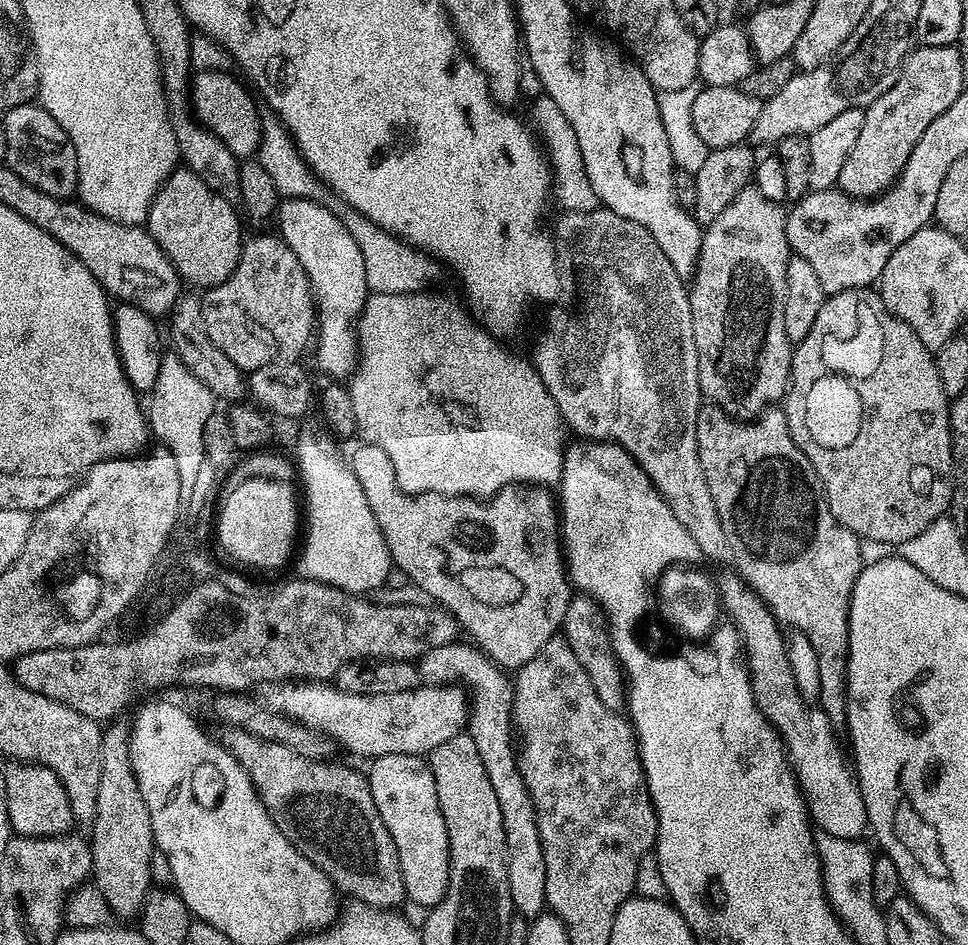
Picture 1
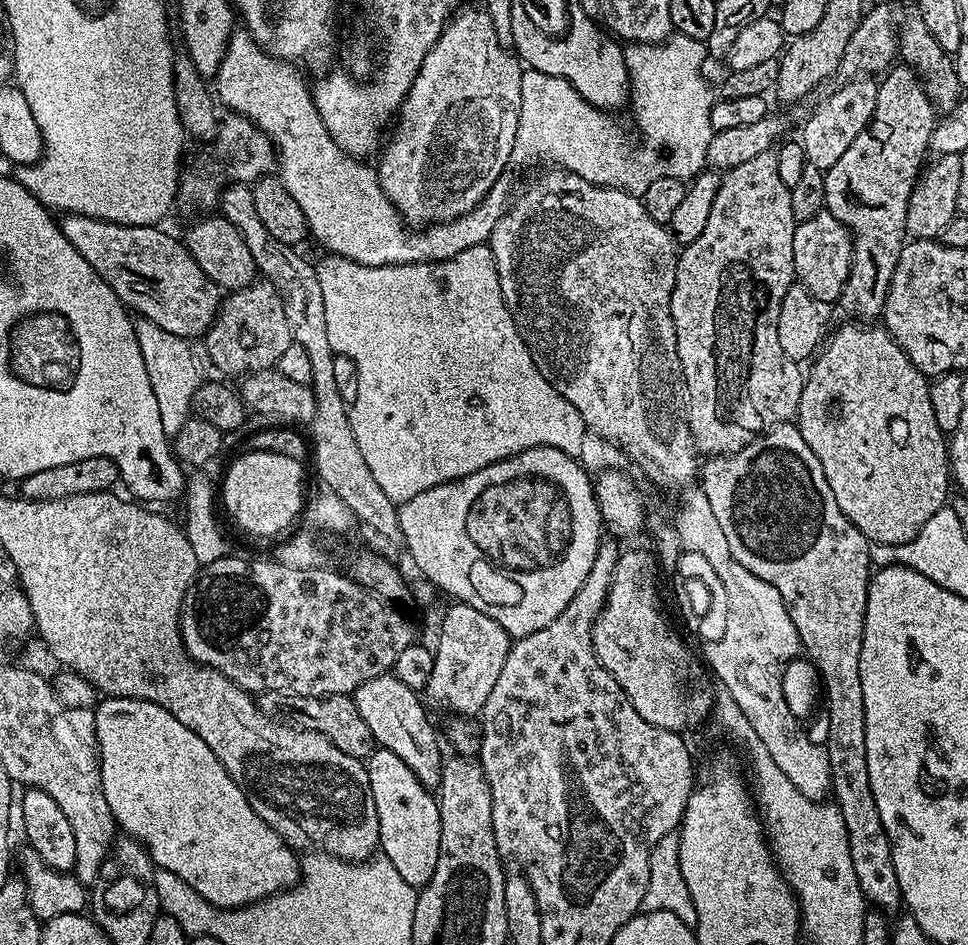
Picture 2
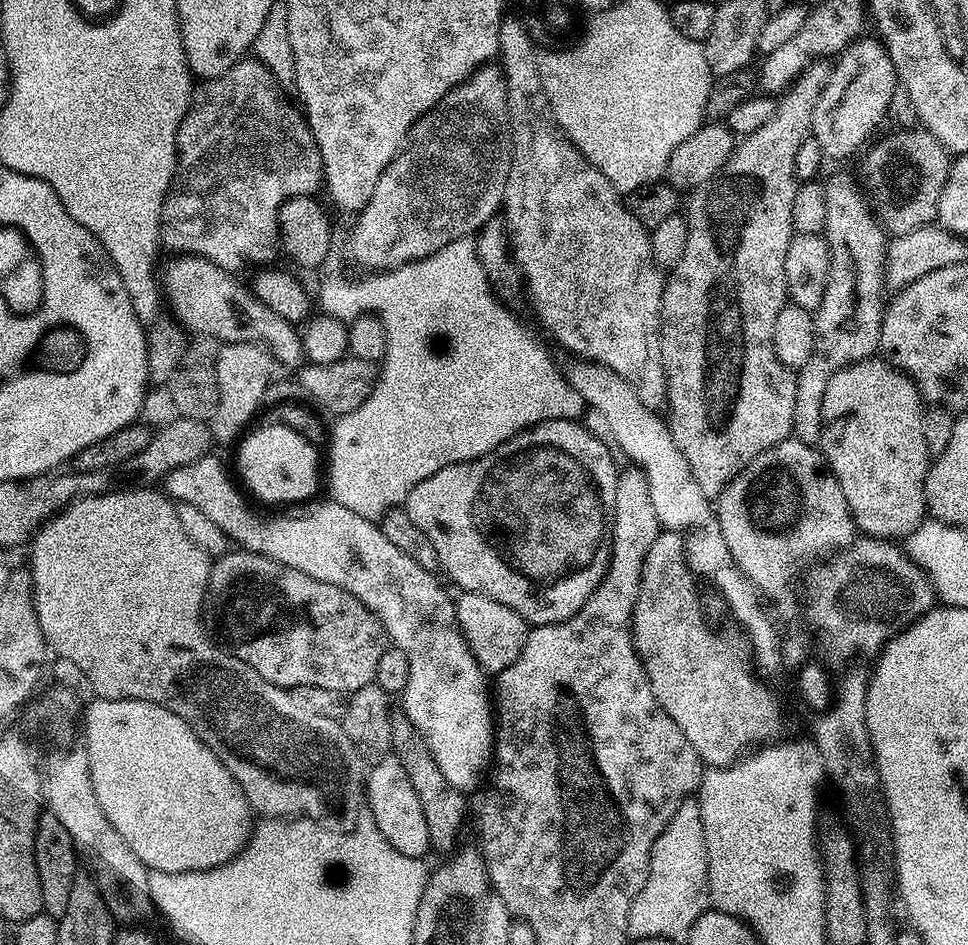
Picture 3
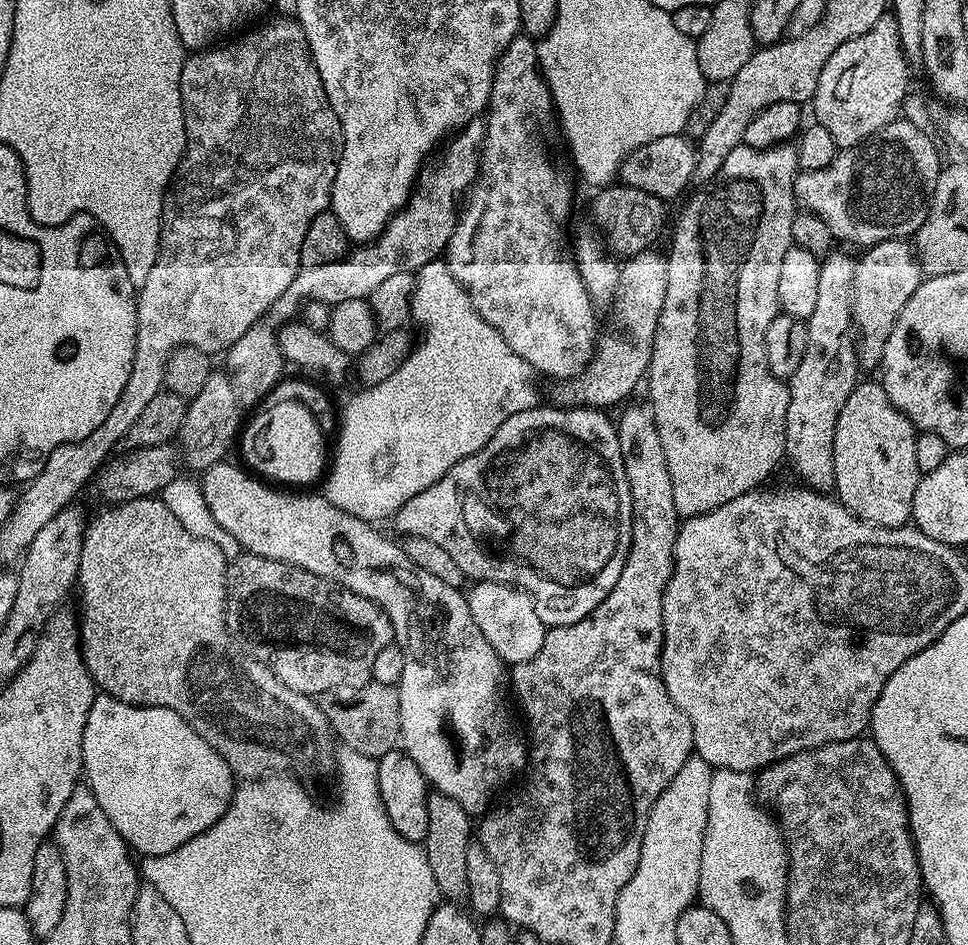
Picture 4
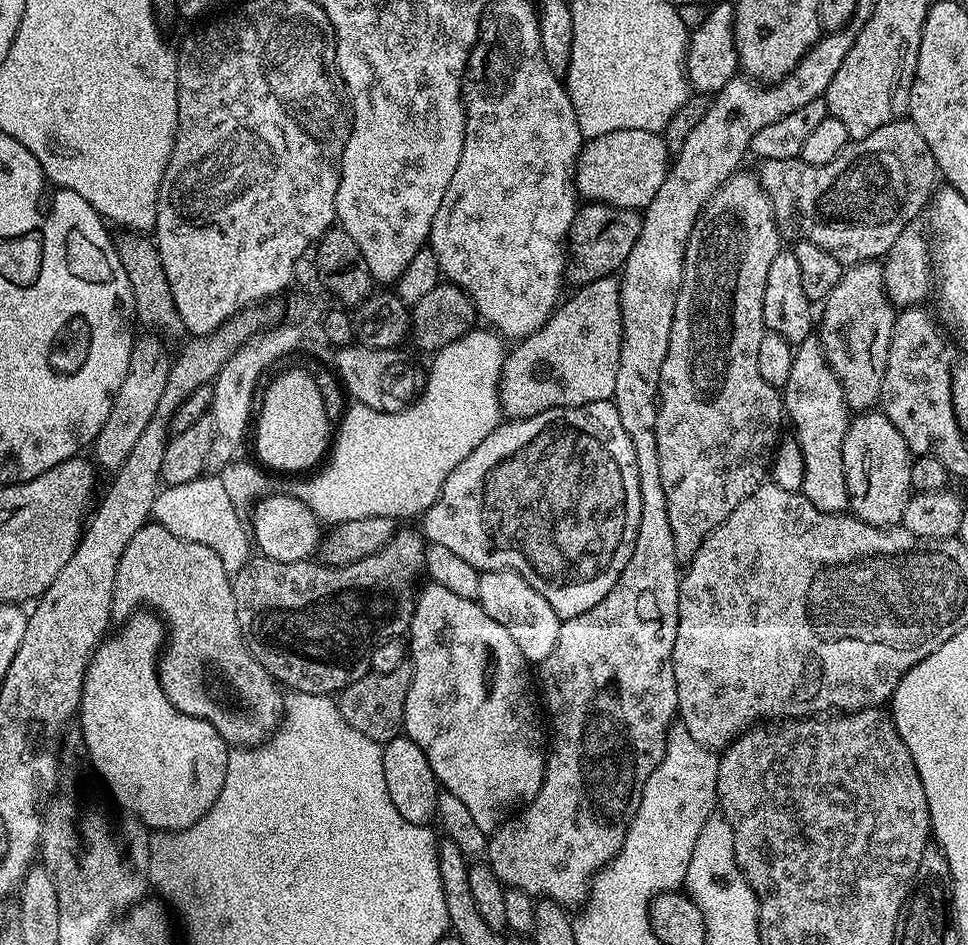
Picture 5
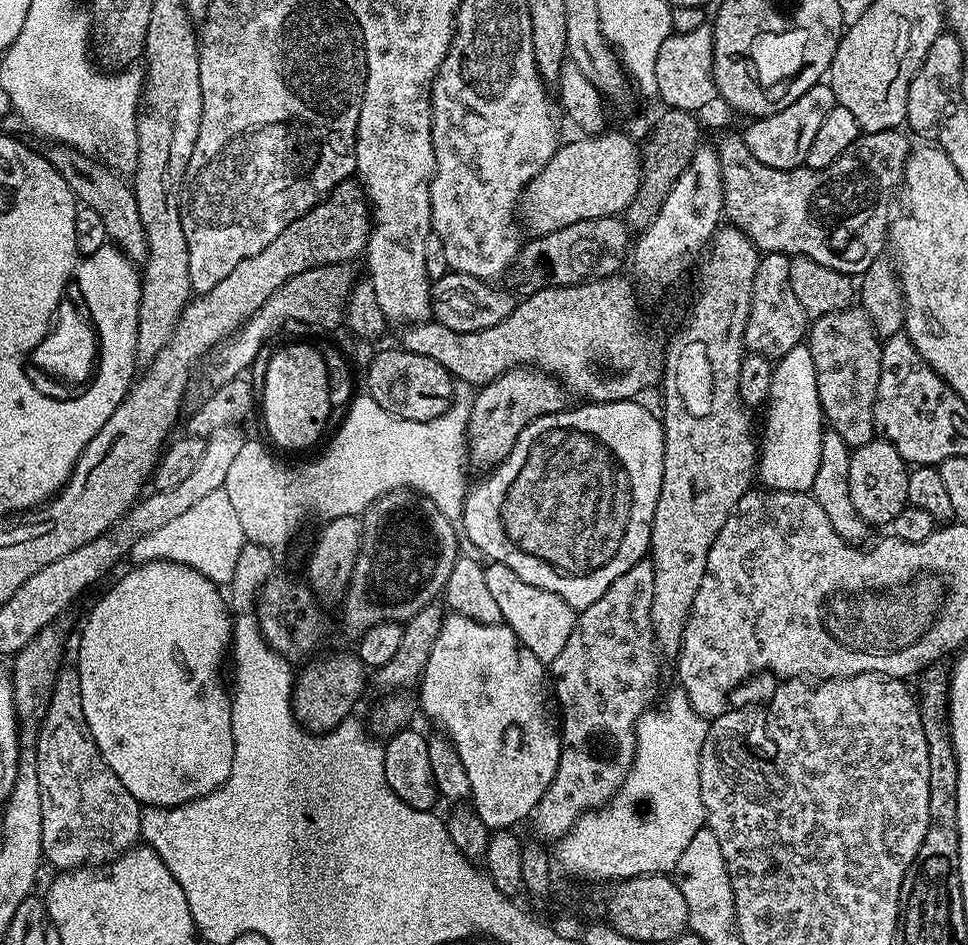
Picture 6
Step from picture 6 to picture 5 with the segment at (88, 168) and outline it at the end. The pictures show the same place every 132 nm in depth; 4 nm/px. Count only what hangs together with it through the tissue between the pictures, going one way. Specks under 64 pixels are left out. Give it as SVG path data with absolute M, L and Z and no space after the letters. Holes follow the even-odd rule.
M125 231L123 235L121 240L119 237L115 241L115 246L122 270L126 270L126 278L130 278L132 310L135 319L139 323L141 320L148 327L145 329L155 330L165 337L183 333L185 326L174 306L174 298L170 294L170 282L166 278L166 270L162 270L162 262L155 243L147 235L138 232Z

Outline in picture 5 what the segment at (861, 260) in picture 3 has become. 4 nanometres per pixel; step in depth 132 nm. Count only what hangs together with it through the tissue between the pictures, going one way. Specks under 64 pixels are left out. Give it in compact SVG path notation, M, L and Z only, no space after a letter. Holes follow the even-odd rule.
M815 335L807 336L795 345L792 357L794 366L790 366L790 378L784 383L782 399L787 423L796 427L794 439L802 450L804 473L800 491L818 506L818 510L847 513L850 497L842 466L842 442L850 427L850 409L844 401L842 386L834 370L830 370L826 354Z

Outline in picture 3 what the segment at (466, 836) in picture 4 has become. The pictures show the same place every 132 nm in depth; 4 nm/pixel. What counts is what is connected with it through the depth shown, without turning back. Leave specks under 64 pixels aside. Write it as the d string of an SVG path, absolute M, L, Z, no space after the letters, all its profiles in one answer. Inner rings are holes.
M402 714L392 717L392 752L398 762L402 762L402 767L406 769L410 783L418 794L418 802L422 802L422 814L426 817L426 830L430 830L431 847L435 851L437 848L444 852L443 854L451 853L457 847L456 839L464 828L464 815L468 812L464 805L465 793L446 782L446 777L442 775L438 762L434 762L434 754L430 754L422 734L418 734L418 730L414 730L414 726Z

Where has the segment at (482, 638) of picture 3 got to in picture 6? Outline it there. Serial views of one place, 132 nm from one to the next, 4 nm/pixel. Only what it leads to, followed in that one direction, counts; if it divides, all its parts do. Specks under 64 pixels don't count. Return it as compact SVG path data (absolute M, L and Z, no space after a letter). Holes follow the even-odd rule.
M489 563L485 567L486 587L490 590L490 598L494 598L499 619L508 625L520 642L538 659L551 662L562 654L562 646L566 646L566 638L576 629L577 609L571 608L558 594L550 590L542 590L538 586L530 586L510 566Z

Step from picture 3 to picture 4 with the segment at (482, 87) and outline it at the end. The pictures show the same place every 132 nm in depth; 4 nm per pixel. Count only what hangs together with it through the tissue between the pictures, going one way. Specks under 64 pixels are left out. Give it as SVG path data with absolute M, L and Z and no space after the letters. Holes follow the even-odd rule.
M477 118L464 125L443 145L444 153L440 157L437 155L431 163L421 168L412 195L403 208L385 224L384 231L375 240L353 247L334 262L300 269L294 282L286 286L278 302L274 302L274 306L268 309L267 322L246 330L246 334L242 334L242 338L238 338L238 342L234 342L226 353L227 371L236 391L236 399L241 405L247 406L255 400L263 401L271 388L282 379L283 372L280 371L286 368L286 361L280 354L277 329L272 329L268 322L275 326L289 323L308 300L321 300L328 305L350 302L350 298L367 300L385 278L391 278L399 272L415 274L443 253L456 225L458 201L476 183L480 170L480 150L483 147L484 120Z

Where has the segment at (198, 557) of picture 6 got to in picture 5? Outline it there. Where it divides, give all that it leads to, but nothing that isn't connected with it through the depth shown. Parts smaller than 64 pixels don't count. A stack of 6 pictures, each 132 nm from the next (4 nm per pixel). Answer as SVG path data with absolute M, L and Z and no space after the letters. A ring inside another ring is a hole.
M205 474L190 482L163 487L152 507L153 521L184 541L209 546L218 554L226 572L233 576L251 559L252 540L240 518L241 513L230 501L223 477Z

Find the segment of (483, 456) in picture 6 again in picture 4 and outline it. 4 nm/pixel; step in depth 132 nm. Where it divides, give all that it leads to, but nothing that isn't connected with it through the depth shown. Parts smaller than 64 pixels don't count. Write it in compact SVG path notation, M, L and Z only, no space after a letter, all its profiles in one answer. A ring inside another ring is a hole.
M656 251L634 254L620 264L620 277L610 311L624 323L624 340L619 340L616 336L601 335L596 351L592 353L592 361L577 376L571 376L555 385L557 388L553 390L551 400L553 405L609 410L615 404L623 405L629 399L627 396L639 384L641 387L652 357L654 334L658 330L662 302L666 302L668 258L663 251Z

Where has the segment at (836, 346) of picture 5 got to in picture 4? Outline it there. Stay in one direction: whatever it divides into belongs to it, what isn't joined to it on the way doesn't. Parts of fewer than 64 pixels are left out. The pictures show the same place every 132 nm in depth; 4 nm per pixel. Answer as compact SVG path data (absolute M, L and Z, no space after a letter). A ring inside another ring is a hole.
M907 239L887 240L878 242L870 248L863 249L862 255L856 260L852 297L850 298L850 314L852 315L852 334L856 341L856 363L861 369L880 368L880 359L884 356L886 342L890 338L890 330L894 330L894 322L898 322L898 314L902 314L902 306L918 290L922 279L920 262L916 258L913 245Z

